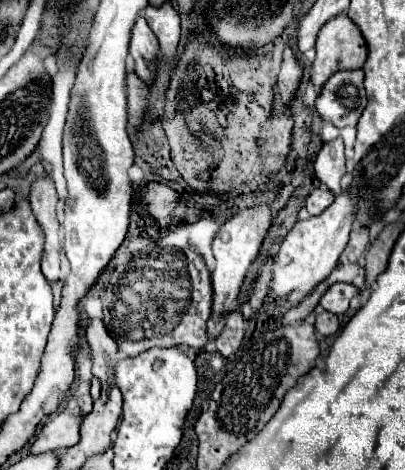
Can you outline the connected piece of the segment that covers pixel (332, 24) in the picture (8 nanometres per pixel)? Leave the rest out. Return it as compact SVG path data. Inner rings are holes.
M338 14L338 18L328 20L322 30L318 32L316 38L316 60L312 64L312 72L310 72L310 82L314 84L316 92L320 94L322 86L326 84L326 78L330 78L330 74L336 74L338 70L356 70L362 68L366 62L366 44L364 38L358 30L358 26L346 18L346 14Z

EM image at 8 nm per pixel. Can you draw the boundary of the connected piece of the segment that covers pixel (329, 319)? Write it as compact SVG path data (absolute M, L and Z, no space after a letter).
M322 312L316 318L316 332L320 336L332 336L332 334L338 332L338 328L340 328L340 320L330 312Z

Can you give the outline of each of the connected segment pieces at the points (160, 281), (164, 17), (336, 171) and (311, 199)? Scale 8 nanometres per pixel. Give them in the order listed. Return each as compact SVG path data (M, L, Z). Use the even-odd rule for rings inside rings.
M150 244L140 254L130 254L128 262L112 260L108 266L108 284L100 290L104 304L104 326L112 334L114 342L120 344L124 358L134 358L152 346L174 346L188 344L204 348L210 342L206 334L208 320L212 318L212 278L206 258L194 250L172 250L158 244Z
M164 2L160 8L148 6L144 12L144 18L158 38L158 44L160 44L158 52L168 62L172 62L176 58L178 42L180 42L180 14L178 14L178 10L170 2Z
M338 136L336 140L322 146L314 160L316 176L322 184L326 184L334 194L340 190L340 180L344 176L344 142Z
M318 186L310 192L310 196L306 198L306 208L310 212L310 216L316 216L320 212L324 212L332 202L334 202L334 194L326 188L326 186Z

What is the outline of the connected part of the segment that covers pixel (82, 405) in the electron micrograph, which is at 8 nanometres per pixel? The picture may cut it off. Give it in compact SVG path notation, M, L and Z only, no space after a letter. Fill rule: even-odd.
M80 382L74 390L72 390L72 396L74 396L74 404L80 408L80 414L82 418L86 414L90 414L92 410L92 398L90 398L90 382Z

